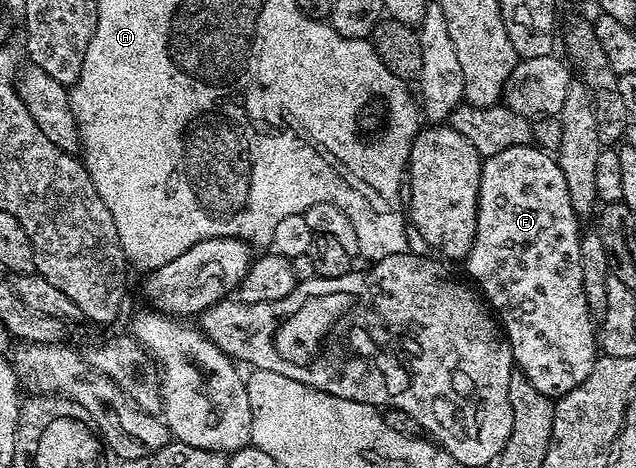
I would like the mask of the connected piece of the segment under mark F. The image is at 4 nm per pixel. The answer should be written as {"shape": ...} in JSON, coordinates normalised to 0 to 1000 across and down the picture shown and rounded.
{"shape":[[[835,306],[799,314],[799,323],[786,323],[786,331],[759,342],[748,502],[730,553],[731,590],[750,611],[780,671],[802,733],[810,782],[843,835],[866,853],[893,844],[899,827],[912,827],[943,761],[937,686],[928,675],[925,639],[918,635],[918,588],[912,588],[915,498],[909,481],[912,466],[903,457],[899,425],[893,425],[887,365],[881,365],[876,342],[860,321]]]}

